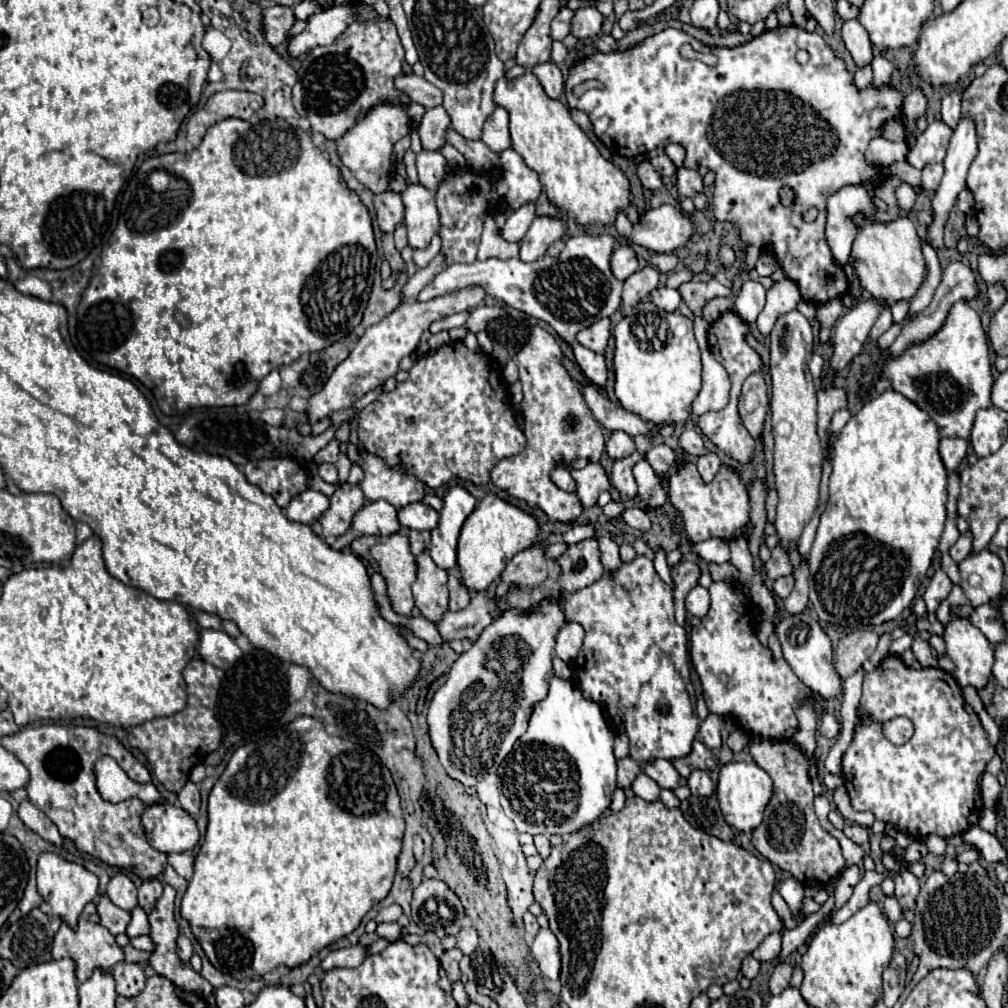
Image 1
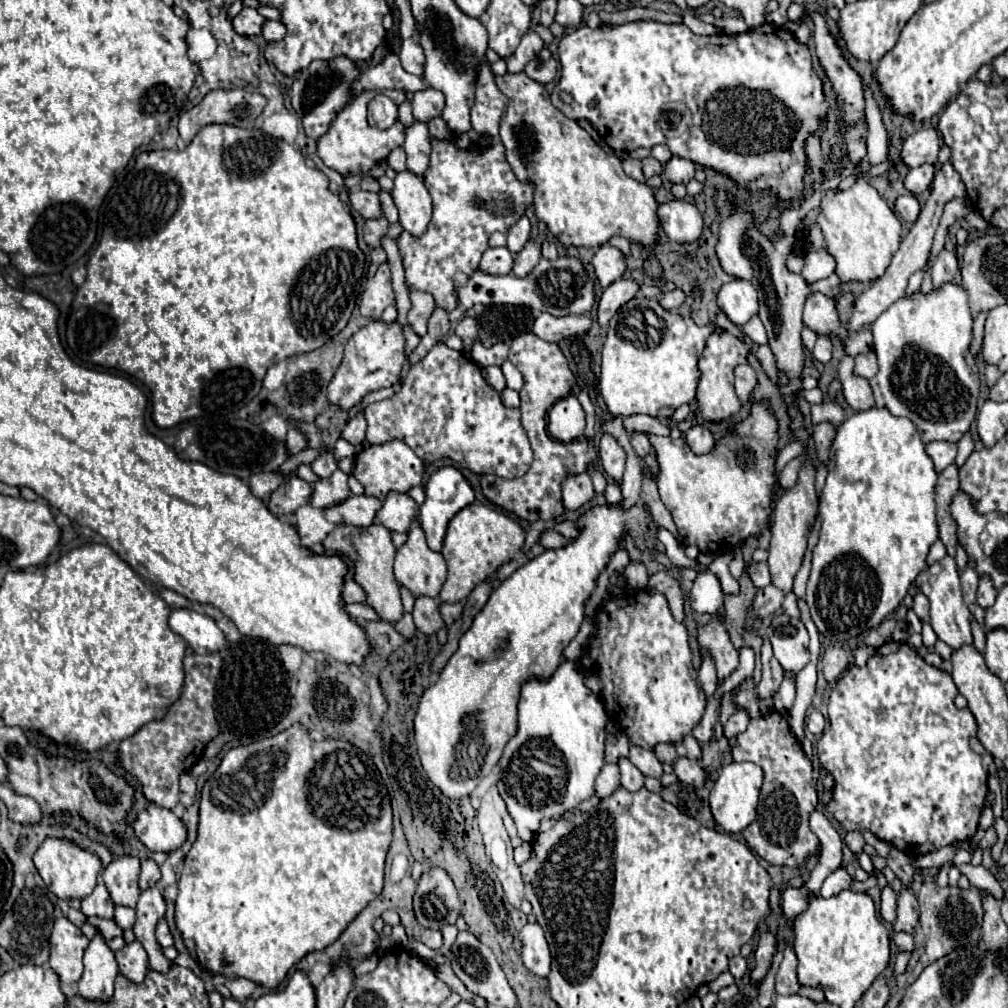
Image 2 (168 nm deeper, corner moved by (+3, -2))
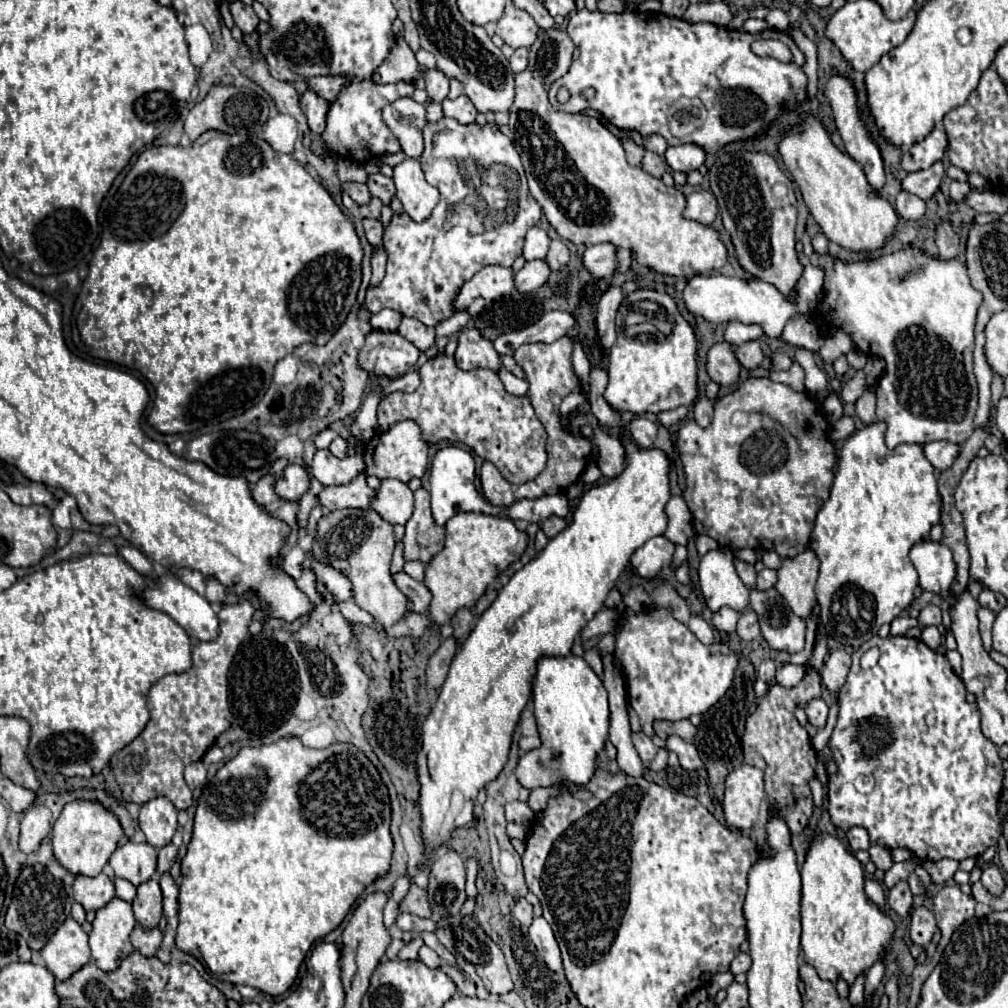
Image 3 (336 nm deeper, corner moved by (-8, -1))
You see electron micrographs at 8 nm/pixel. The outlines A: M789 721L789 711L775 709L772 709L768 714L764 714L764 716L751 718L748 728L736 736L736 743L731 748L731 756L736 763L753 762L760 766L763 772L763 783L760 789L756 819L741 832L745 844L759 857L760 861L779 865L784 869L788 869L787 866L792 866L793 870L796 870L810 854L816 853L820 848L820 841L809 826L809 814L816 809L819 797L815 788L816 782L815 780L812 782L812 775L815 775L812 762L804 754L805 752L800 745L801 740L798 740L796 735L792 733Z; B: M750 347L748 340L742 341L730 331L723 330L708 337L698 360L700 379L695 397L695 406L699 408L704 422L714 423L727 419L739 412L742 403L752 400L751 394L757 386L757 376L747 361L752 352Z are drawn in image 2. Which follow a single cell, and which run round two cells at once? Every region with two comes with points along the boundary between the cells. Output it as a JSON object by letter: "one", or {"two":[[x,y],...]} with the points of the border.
{"A":"one","B":{"two":[[746,361],[739,363],[733,369],[734,391],[741,403]]}}

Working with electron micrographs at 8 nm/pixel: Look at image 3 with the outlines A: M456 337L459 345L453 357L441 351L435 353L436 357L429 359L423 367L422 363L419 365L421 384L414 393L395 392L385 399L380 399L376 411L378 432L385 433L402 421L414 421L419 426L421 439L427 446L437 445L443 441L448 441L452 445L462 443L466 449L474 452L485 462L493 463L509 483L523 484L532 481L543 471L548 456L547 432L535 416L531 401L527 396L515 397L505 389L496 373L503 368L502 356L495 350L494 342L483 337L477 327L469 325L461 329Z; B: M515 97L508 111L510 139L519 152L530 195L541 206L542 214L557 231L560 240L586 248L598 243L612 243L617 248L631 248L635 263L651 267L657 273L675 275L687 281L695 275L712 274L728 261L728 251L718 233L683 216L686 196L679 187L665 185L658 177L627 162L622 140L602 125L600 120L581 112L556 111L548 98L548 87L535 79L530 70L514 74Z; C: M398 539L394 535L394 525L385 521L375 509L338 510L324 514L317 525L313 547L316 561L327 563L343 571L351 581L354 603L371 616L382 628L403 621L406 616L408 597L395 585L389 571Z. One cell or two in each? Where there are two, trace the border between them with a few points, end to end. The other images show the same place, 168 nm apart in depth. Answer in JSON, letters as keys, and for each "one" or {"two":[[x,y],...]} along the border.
{"A":{"two":[[454,355],[456,362],[464,369],[486,367],[496,371]]},"B":"one","C":"one"}

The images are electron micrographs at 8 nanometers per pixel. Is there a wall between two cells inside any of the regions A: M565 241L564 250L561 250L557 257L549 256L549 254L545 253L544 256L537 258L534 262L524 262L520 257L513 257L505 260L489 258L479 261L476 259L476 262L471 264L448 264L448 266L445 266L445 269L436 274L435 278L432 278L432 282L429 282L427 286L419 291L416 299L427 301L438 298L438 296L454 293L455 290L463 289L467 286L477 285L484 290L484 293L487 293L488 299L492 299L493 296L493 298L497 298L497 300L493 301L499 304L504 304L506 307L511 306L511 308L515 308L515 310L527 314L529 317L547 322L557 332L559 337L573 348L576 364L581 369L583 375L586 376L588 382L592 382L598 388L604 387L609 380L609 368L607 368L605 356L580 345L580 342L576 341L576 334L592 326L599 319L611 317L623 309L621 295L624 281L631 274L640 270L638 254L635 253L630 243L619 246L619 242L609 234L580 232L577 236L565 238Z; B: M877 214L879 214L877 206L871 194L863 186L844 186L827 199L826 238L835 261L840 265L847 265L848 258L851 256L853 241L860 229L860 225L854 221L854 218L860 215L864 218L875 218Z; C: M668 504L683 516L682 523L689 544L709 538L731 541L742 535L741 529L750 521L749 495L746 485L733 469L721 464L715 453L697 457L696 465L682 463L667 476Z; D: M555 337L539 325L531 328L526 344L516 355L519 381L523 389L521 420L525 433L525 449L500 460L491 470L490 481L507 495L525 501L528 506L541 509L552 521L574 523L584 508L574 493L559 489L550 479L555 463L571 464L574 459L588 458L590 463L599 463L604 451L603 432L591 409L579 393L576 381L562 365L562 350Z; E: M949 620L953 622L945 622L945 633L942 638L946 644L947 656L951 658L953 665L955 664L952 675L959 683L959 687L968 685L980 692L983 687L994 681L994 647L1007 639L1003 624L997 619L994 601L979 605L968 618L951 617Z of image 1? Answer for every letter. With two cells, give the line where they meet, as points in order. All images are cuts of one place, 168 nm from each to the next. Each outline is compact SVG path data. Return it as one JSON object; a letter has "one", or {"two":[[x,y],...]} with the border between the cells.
{"A":{"two":[[618,245],[610,256],[609,267],[610,271],[623,281]]},"B":"one","C":{"two":[[721,464],[712,480],[707,483],[701,480],[696,465]]},"D":"one","E":{"two":[[968,618],[968,621],[994,646]]}}

